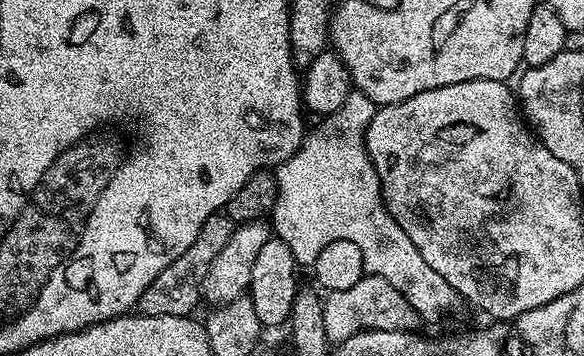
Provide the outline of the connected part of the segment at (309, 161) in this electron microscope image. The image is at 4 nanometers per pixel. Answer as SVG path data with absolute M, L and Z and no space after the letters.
M352 90L349 98L345 98L345 106L341 106L341 110L337 110L332 116L326 117L320 123L323 125L312 136L310 133L304 139L303 145L284 164L274 169L277 202L271 211L269 223L274 235L279 236L285 246L289 246L289 250L293 250L293 258L299 266L314 265L317 254L321 254L321 250L325 250L329 242L354 242L357 250L361 250L364 273L385 278L389 286L393 286L402 296L414 302L420 317L427 318L430 312L435 312L438 308L457 307L461 304L461 298L453 290L453 286L449 286L449 282L445 282L445 278L441 278L441 274L437 274L437 270L433 270L433 266L429 266L429 262L421 258L421 250L413 246L409 234L405 234L405 230L397 226L397 222L383 204L379 175L370 154L367 153L365 143L365 133L376 111L377 106L365 93Z

